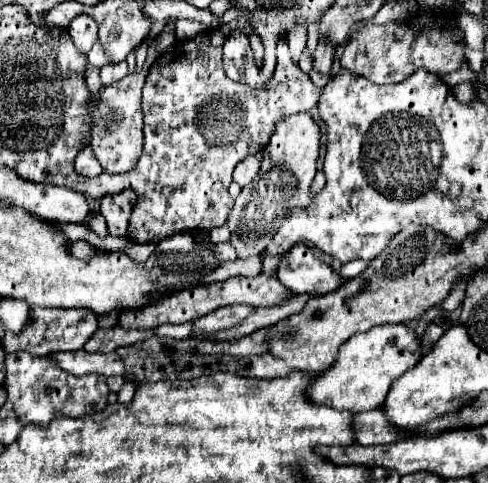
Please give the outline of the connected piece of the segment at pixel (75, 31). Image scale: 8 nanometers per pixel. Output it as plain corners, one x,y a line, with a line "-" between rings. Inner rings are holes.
80,14
76,16
70,26
68,26
68,34
74,42
74,46
82,52
82,54
88,54
92,44
98,40
98,26
94,22
94,18
86,16
86,14

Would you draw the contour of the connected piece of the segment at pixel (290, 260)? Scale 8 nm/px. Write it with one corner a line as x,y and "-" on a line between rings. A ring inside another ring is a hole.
294,244
280,260
278,280
294,292
308,294
326,294
334,292
340,286
340,274
334,272
328,264
316,258
308,246

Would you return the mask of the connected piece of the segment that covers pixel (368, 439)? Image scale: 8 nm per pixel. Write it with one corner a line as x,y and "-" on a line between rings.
382,408
352,416
352,430
354,430
356,444
362,444
362,446
390,444
394,440
408,438
406,432
398,432
398,430
390,432
388,428
390,426
386,426
386,418
382,414

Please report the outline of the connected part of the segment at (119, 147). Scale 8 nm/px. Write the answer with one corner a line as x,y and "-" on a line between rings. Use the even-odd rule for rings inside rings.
130,72
118,82
102,86
98,94
90,98
92,110
92,124
90,124
90,142
94,156
98,158
100,166
110,174
122,174
136,166
140,152
142,152
142,106
140,106
140,92
144,86
146,74

